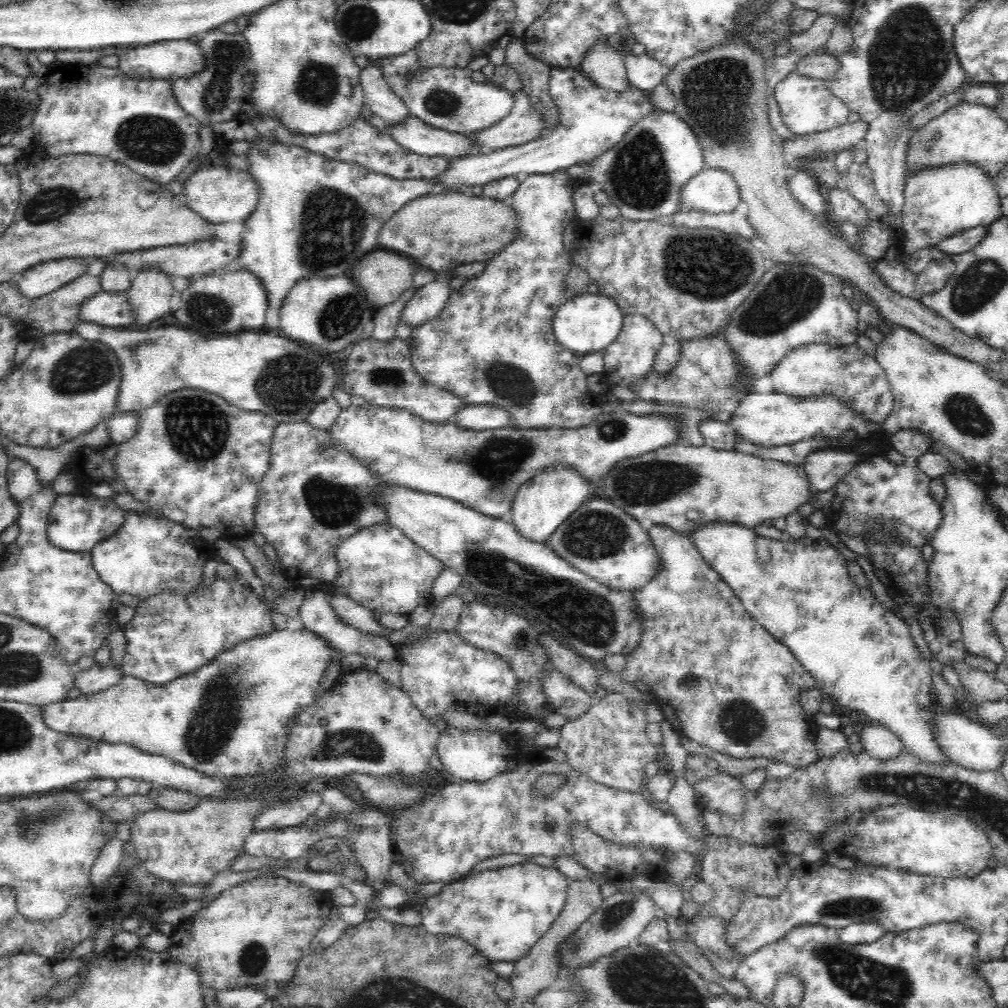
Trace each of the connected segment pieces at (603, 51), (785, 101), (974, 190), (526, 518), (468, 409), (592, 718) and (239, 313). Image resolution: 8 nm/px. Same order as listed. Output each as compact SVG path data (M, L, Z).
M598 42L588 50L578 66L578 70L600 88L614 92L630 90L626 74L625 60L616 49L604 42Z
M792 72L775 86L776 99L781 119L786 128L796 135L806 136L826 132L847 123L851 110L825 85L825 81Z
M968 161L926 167L915 173L910 171L903 193L904 255L927 247L934 251L934 247L946 238L978 225L987 227L1003 217L992 177L982 167Z
M550 465L535 474L534 480L518 489L512 500L510 514L518 533L534 542L548 540L554 531L575 510L588 500L591 484L570 465Z
M465 404L452 421L458 426L474 431L512 427L508 411L488 405Z
M618 692L608 693L586 714L566 721L556 748L564 752L570 767L591 776L594 782L608 786L610 790L638 793L646 766L660 762L657 756L660 749L651 744L645 733L648 725L645 711L644 707Z
M238 270L223 276L198 276L181 292L180 308L174 311L180 328L195 331L200 337L223 338L226 335L260 330L266 322L268 293L256 275Z

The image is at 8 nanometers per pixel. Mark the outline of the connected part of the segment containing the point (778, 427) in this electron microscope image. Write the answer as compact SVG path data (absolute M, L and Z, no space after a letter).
M776 392L746 394L735 408L729 424L736 436L758 446L782 446L811 437L840 436L846 430L853 430L858 437L864 437L876 434L882 427L862 419L834 395L802 398Z

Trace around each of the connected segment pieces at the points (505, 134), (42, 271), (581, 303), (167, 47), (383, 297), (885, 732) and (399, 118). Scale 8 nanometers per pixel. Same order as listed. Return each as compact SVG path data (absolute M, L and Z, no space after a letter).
M524 91L512 95L512 108L500 122L480 132L468 134L472 141L476 141L480 153L490 154L492 151L523 145L542 137L539 135L546 128L546 121L540 110L532 105L530 97Z
M64 257L44 261L16 278L20 294L38 298L68 285L81 275L88 274L88 260L82 257Z
M584 293L570 295L567 301L555 312L553 333L561 346L581 357L590 353L604 351L620 335L623 325L623 311L608 296Z
M194 40L160 41L144 46L119 47L115 52L119 67L137 79L164 79L173 81L201 73L205 67L205 54Z
M378 249L366 253L352 270L353 283L358 286L375 309L392 304L400 295L413 286L413 276L417 268L399 253Z
M881 725L865 726L860 739L863 751L880 761L892 760L906 752L900 737Z
M372 62L360 70L360 85L364 91L364 104L368 104L370 110L389 126L402 124L411 116L404 101L390 89L382 69Z

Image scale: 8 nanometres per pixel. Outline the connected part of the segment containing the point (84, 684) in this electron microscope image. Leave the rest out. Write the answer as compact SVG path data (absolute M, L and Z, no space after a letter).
M108 661L105 665L94 663L88 670L76 669L73 687L78 688L81 695L92 695L115 686L120 678L124 678L121 667Z

